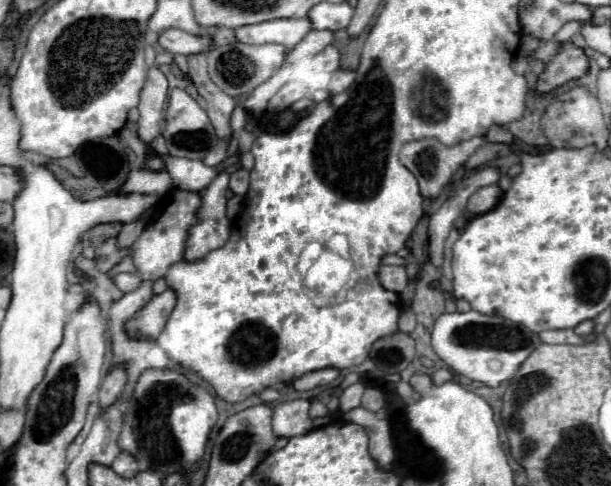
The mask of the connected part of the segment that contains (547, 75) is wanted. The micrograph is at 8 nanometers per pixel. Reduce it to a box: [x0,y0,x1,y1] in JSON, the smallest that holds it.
[534,41,590,95]

